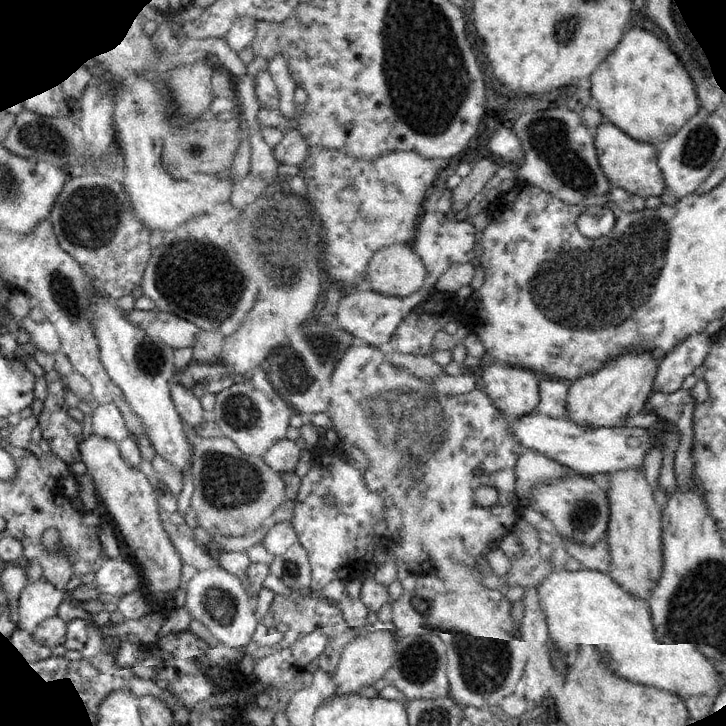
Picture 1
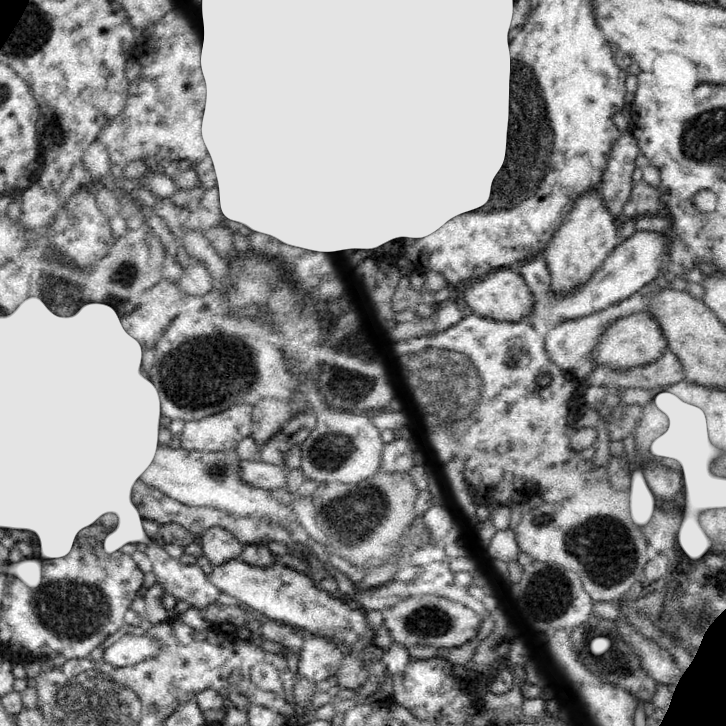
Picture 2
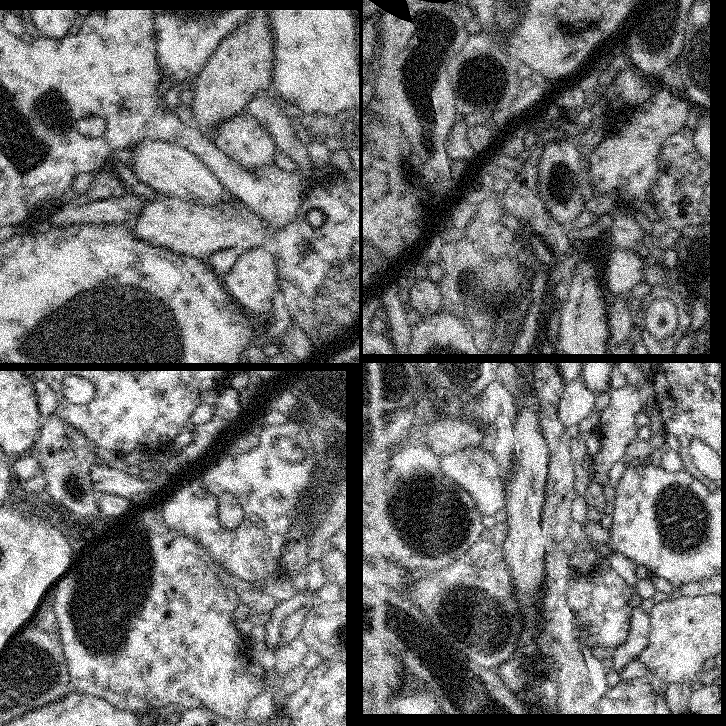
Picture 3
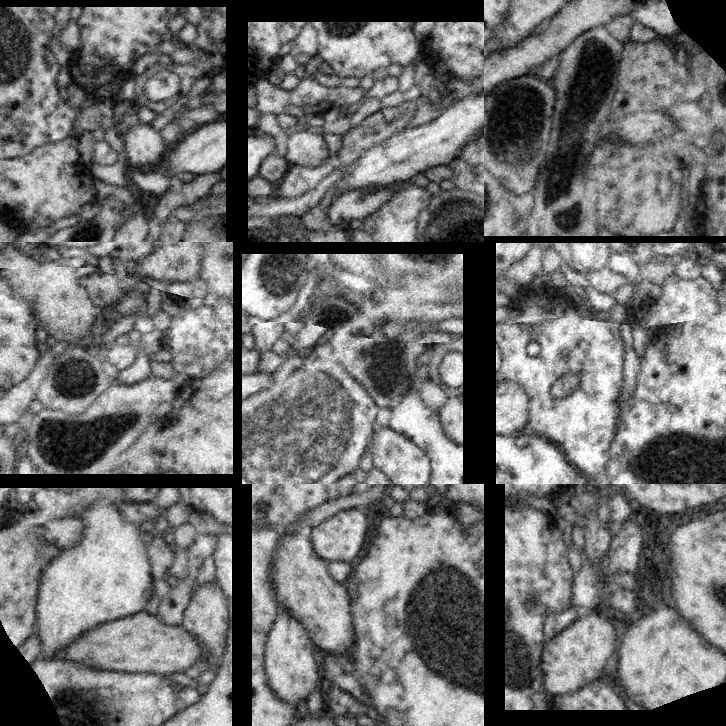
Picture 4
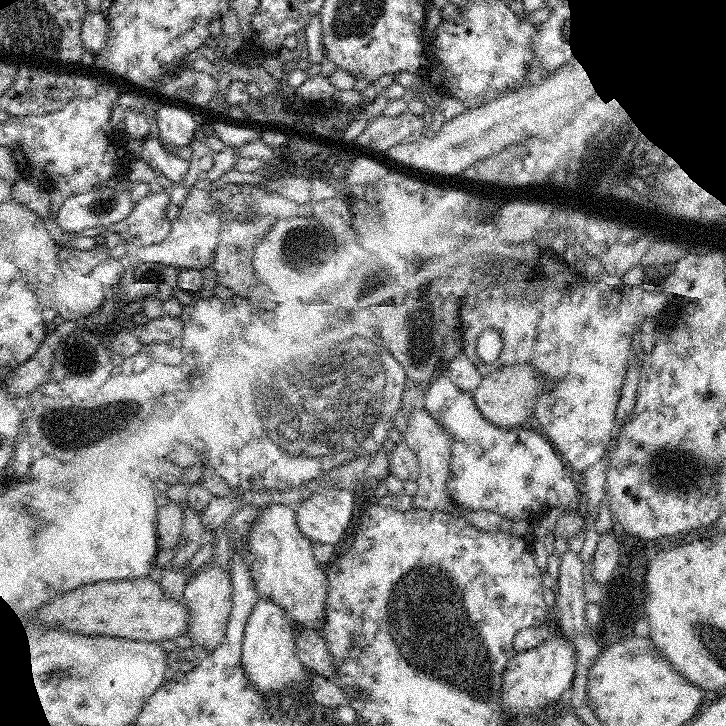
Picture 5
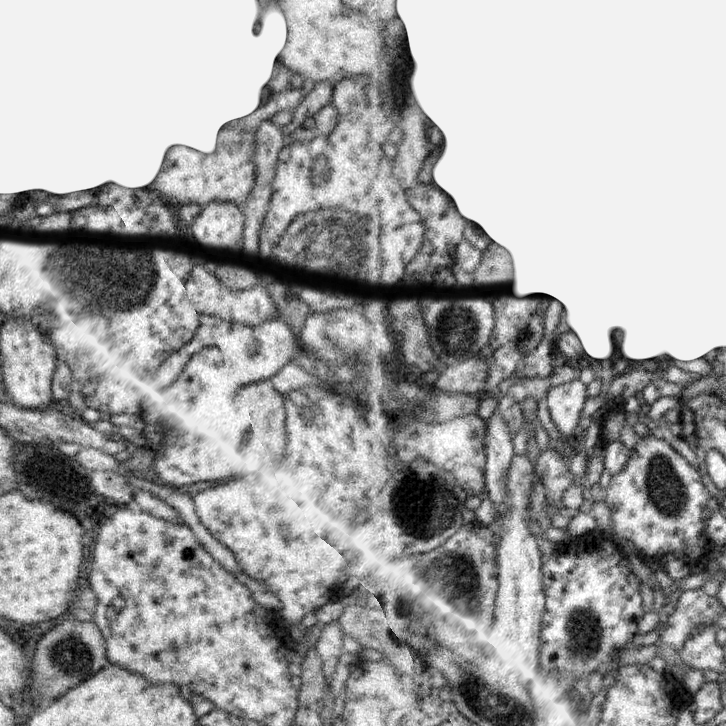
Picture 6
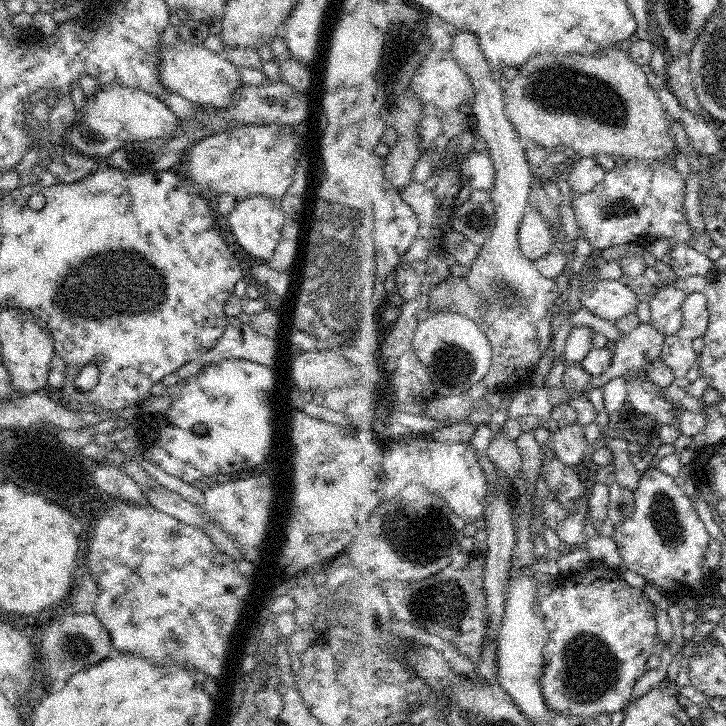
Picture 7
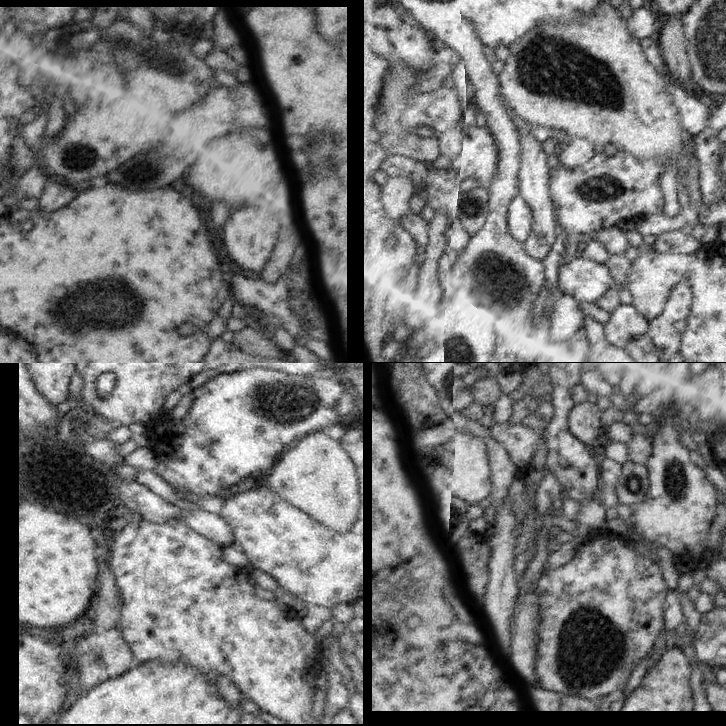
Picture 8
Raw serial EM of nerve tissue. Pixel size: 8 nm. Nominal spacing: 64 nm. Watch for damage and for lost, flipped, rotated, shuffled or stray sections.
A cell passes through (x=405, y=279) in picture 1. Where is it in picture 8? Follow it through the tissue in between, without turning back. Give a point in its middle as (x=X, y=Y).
(x=315, y=474)

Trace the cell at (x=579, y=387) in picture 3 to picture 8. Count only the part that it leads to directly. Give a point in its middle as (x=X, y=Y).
(x=587, y=424)

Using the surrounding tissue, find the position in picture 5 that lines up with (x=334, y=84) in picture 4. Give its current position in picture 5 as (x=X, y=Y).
(x=339, y=83)

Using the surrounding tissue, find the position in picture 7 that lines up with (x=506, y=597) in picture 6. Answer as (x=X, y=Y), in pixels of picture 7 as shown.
(x=509, y=627)

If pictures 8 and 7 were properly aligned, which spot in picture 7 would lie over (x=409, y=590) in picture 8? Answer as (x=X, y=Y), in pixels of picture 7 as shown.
(x=341, y=586)

